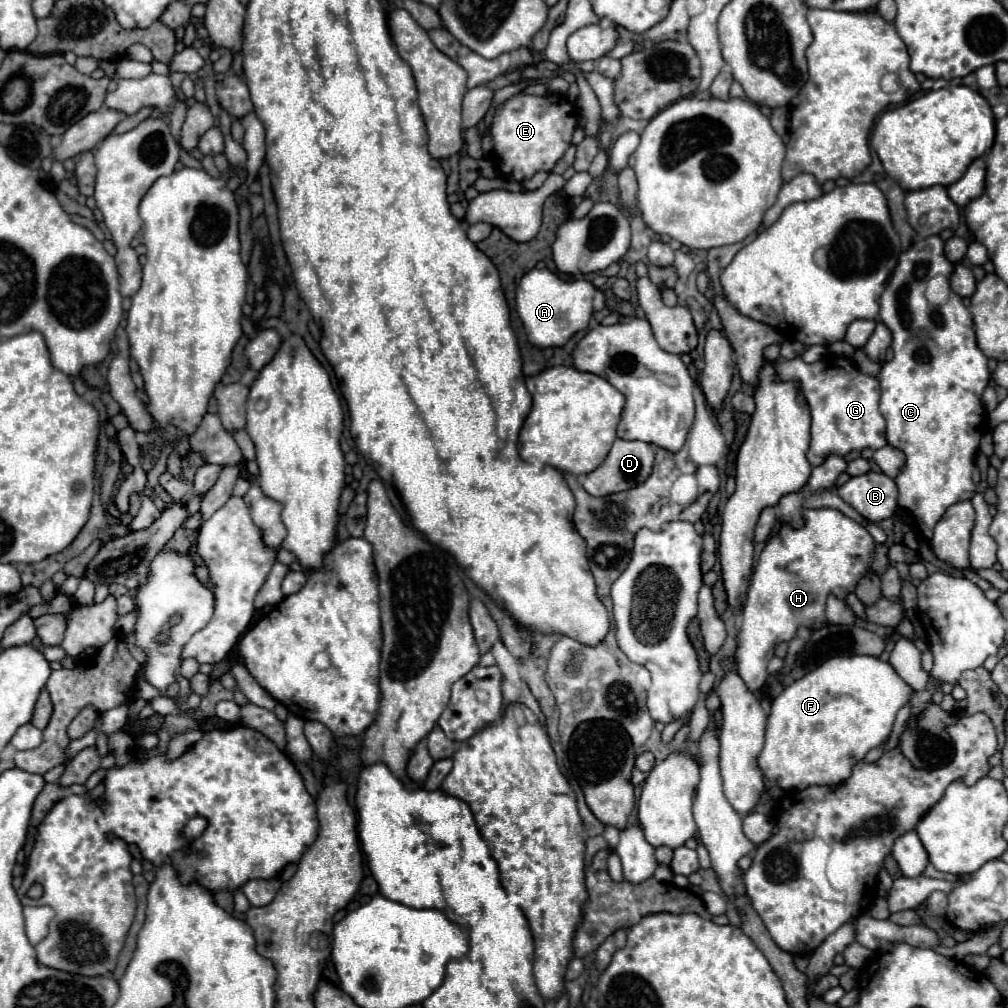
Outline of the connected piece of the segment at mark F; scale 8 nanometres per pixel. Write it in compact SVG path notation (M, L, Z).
M872 655L830 657L802 679L790 683L774 701L766 727L766 743L758 757L762 773L776 781L782 789L806 789L812 785L838 785L852 775L852 769L864 755L880 747L896 721L896 713L904 707L914 689L894 671L888 661Z

